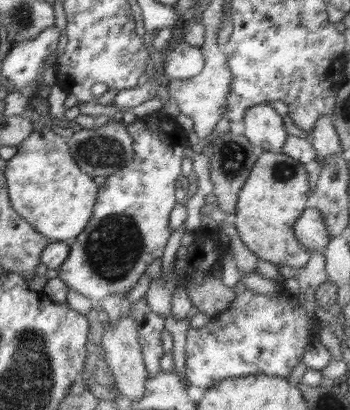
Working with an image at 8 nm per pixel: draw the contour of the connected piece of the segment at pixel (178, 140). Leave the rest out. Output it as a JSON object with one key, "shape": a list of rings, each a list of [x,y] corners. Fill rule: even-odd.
{"shape":[[[154,111],[139,117],[126,126],[133,140],[134,158],[120,168],[118,172],[106,177],[103,187],[96,195],[94,212],[86,228],[71,241],[69,256],[59,266],[59,277],[68,288],[84,294],[94,304],[99,304],[110,294],[126,294],[136,285],[148,265],[160,258],[166,242],[170,238],[170,212],[176,206],[174,192],[176,180],[181,173],[184,149],[193,142],[191,135],[184,132],[176,117],[162,111]]]}

